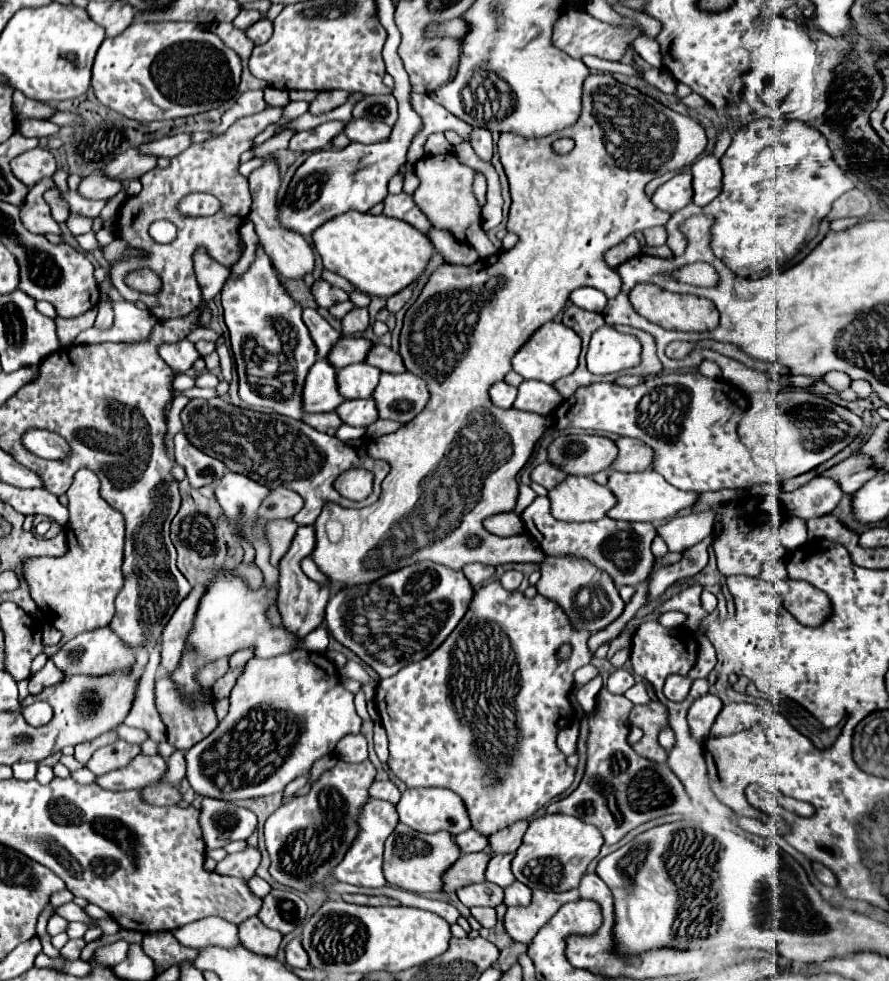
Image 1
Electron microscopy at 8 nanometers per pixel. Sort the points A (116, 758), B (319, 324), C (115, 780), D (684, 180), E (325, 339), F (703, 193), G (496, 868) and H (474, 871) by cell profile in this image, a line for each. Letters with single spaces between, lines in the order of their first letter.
A
B E
C
D
F
G
H

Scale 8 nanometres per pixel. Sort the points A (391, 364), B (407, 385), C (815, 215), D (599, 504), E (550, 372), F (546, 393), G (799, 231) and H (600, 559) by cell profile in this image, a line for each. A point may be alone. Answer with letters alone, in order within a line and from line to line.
A
B
C G
D
E
F
H

